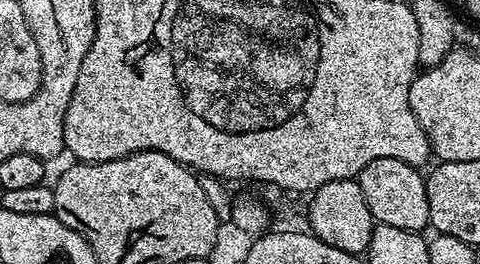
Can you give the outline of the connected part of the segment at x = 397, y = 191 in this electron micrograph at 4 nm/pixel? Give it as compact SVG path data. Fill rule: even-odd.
M376 158L376 162L368 162L368 166L364 166L356 179L364 194L364 202L368 202L368 210L372 210L377 223L416 233L421 233L422 227L425 229L429 225L426 176L408 162L400 162L396 158Z

